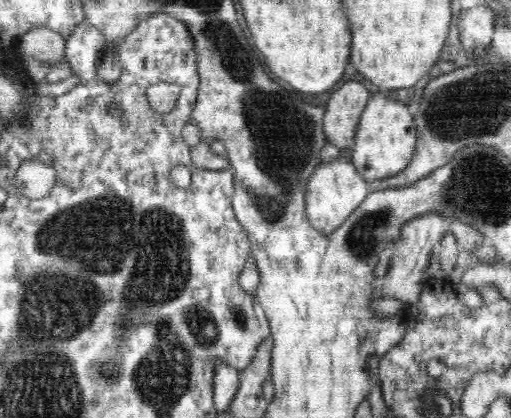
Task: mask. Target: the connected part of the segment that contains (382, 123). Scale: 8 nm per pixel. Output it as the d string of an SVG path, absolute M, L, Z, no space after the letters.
M373 94L365 105L354 132L351 162L367 182L384 179L401 172L409 164L415 143L416 127L408 106L381 94Z

